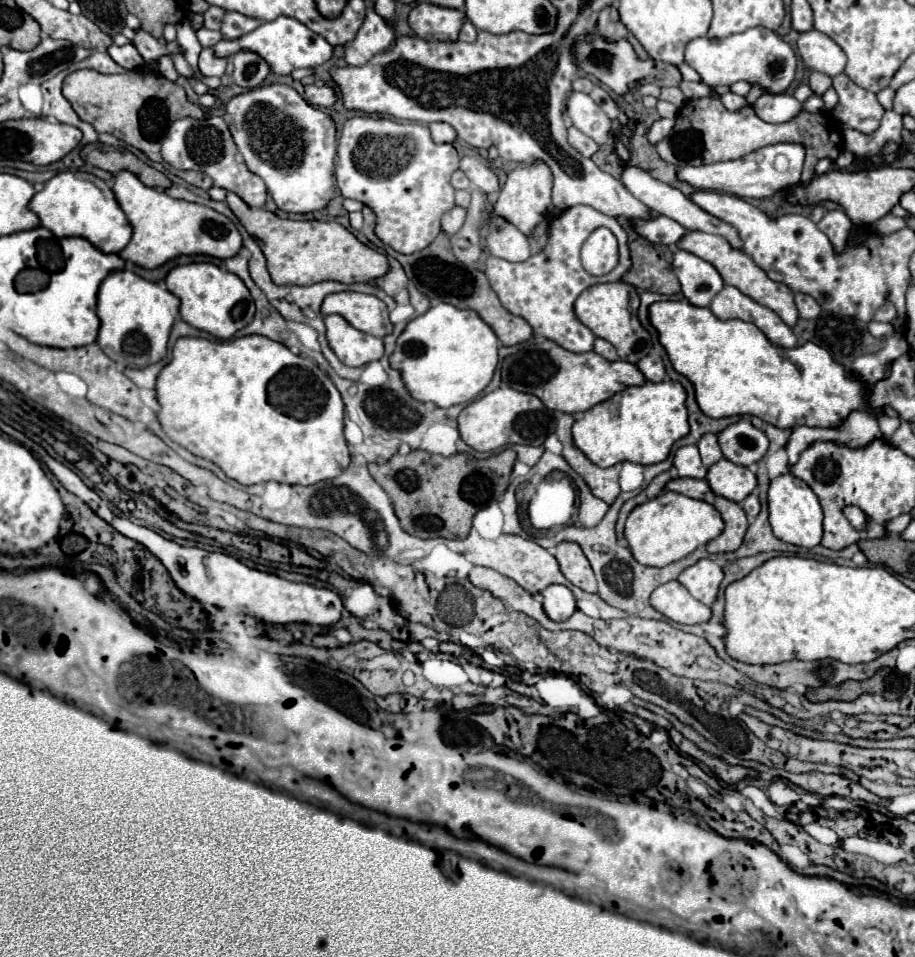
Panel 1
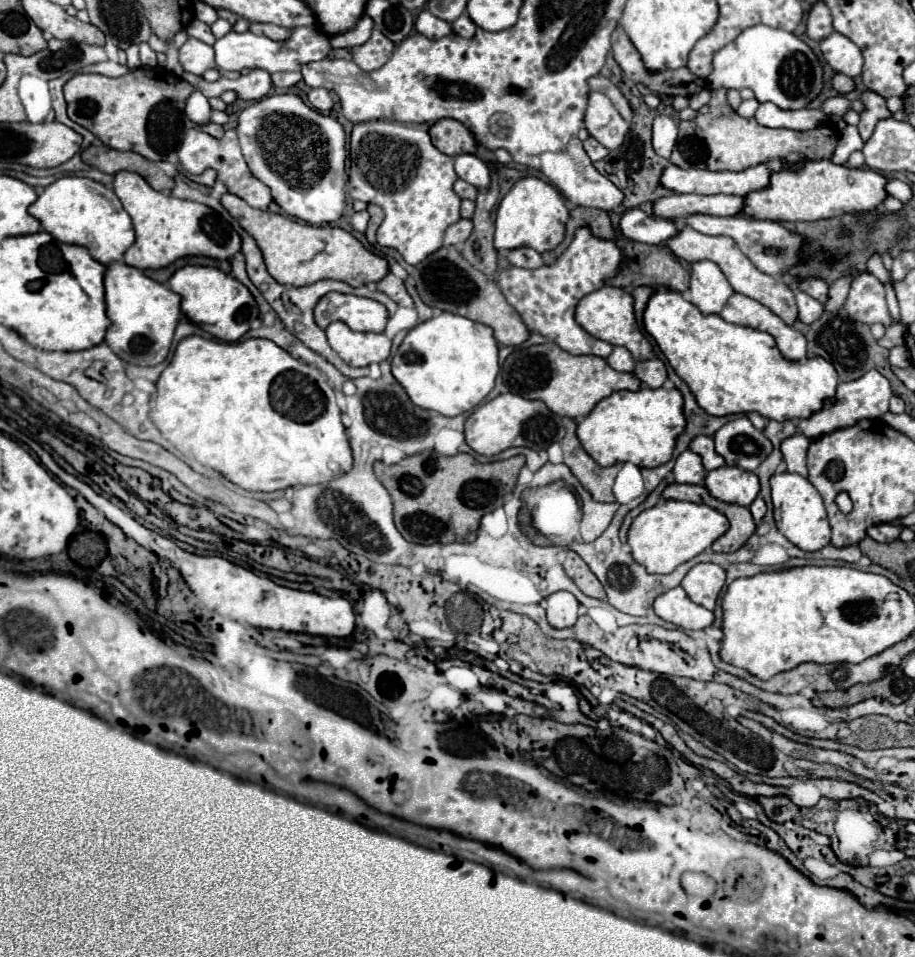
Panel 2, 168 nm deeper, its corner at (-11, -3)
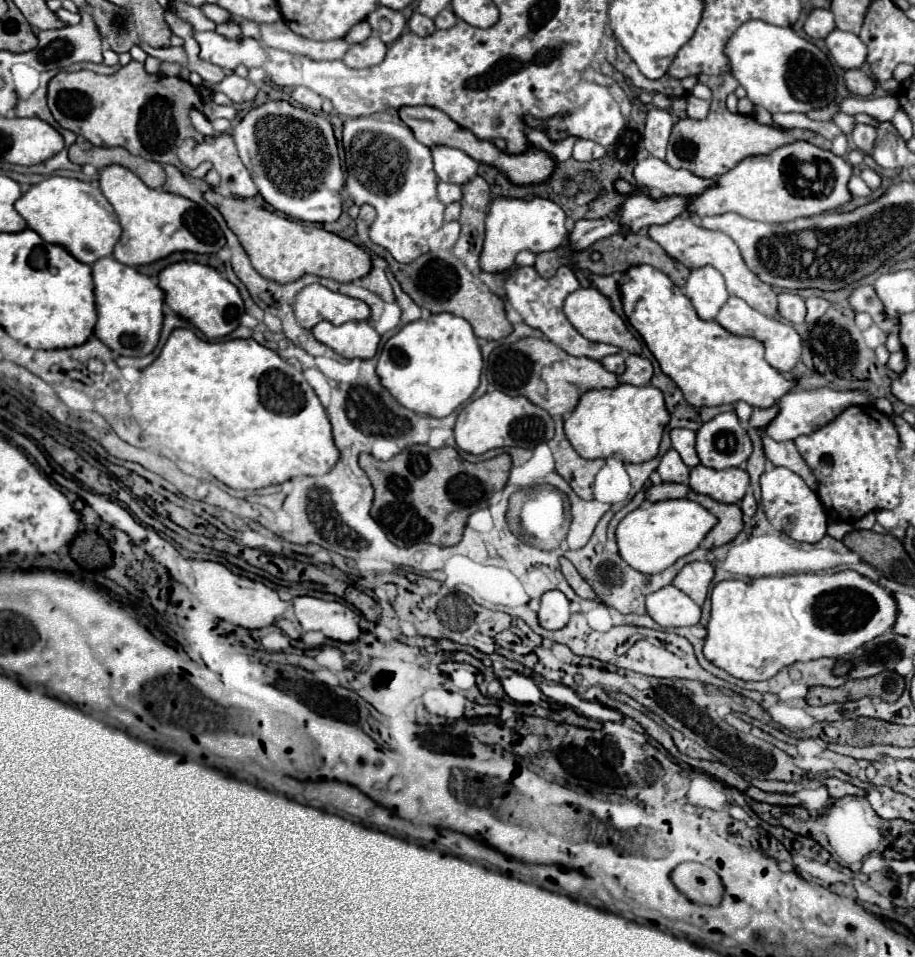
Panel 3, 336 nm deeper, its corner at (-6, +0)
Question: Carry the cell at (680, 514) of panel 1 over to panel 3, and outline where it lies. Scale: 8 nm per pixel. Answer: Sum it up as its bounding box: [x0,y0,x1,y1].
[616,499,718,575]

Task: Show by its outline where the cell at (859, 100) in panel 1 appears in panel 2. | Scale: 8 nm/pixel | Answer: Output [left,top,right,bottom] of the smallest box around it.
[857,90,893,140]

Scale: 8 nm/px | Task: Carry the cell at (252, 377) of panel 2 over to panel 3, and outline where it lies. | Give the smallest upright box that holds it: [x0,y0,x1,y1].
[128,329,340,489]

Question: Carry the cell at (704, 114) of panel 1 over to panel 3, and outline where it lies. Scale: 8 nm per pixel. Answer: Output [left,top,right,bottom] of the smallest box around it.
[666,73,830,179]

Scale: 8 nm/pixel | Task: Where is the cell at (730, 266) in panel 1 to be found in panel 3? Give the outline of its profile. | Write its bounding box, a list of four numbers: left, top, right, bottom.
[648,217,778,317]

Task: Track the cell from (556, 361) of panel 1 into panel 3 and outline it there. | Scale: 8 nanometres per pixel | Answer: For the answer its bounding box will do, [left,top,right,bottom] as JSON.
[486,337,618,415]

